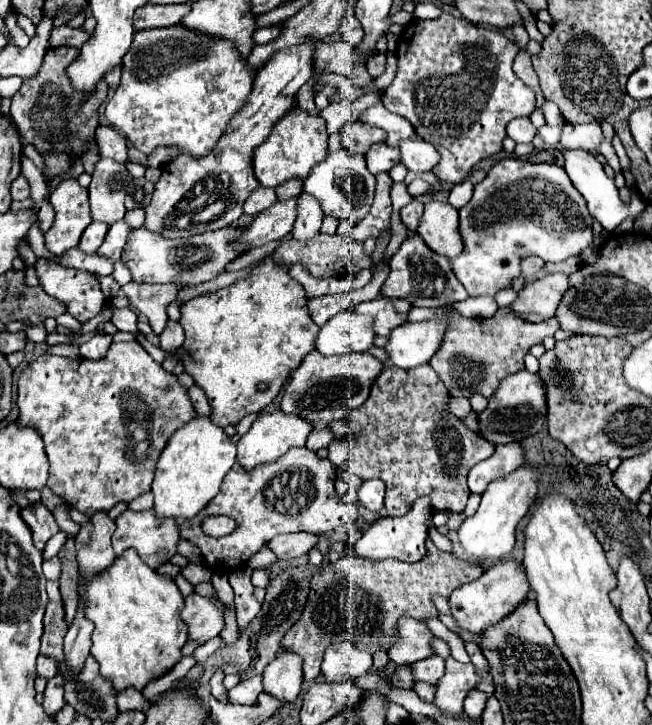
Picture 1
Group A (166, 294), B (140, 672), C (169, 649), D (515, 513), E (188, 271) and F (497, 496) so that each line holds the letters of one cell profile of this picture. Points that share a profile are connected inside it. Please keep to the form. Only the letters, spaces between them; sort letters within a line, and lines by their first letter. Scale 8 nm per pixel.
A
B C
D F
E

